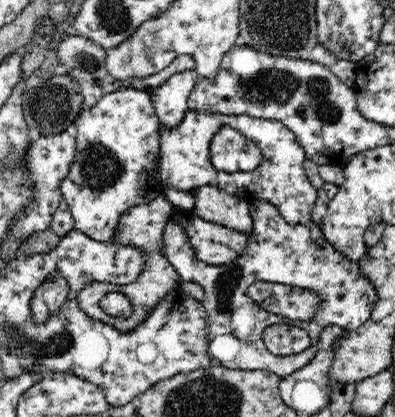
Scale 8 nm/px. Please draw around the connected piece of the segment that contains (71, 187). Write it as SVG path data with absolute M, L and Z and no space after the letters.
M120 88L102 96L94 107L84 107L77 119L76 155L70 165L68 177L60 183L62 200L68 204L73 221L72 229L86 234L99 242L112 242L116 225L122 214L134 206L150 203L163 195L163 185L159 180L157 157L160 139L160 119L148 91L136 88Z

